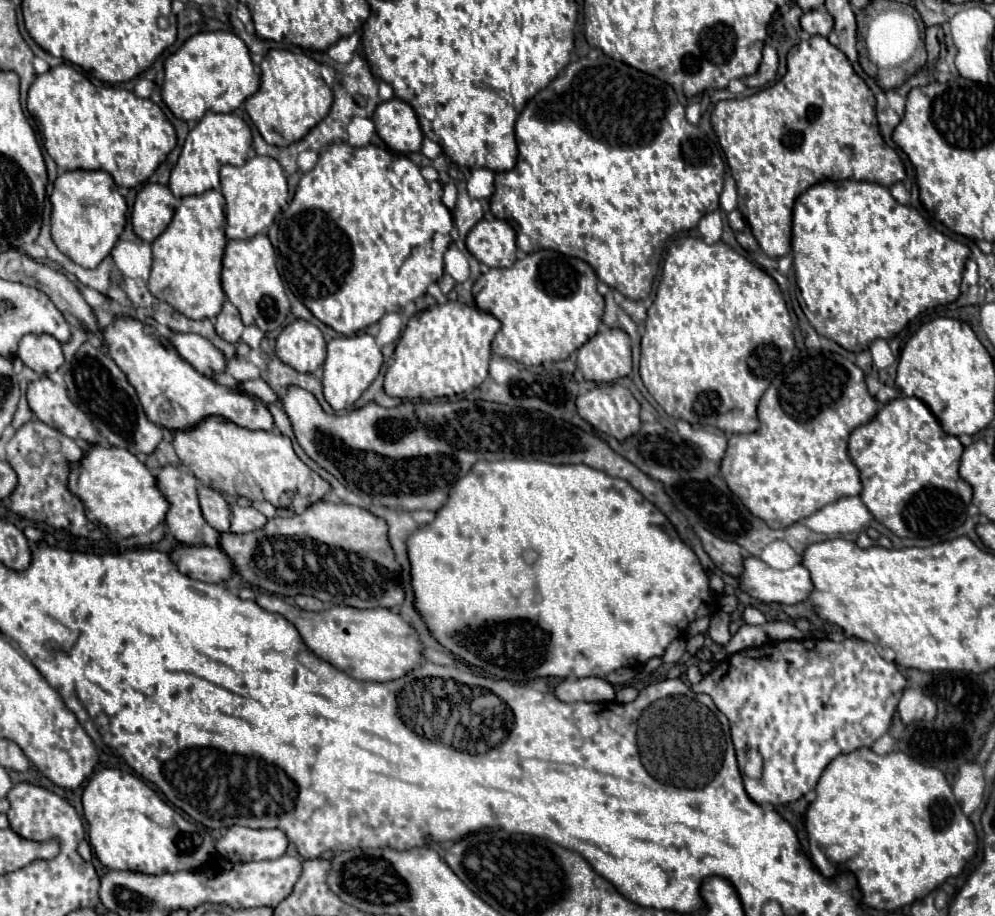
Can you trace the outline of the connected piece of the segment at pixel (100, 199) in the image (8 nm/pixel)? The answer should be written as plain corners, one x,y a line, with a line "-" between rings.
69,170
53,182
51,200
51,238
55,246
83,268
95,268
115,246
125,228
127,204
119,194
111,174
103,170

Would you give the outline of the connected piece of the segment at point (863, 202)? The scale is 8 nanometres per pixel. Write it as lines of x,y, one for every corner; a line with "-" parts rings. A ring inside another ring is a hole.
821,182
803,192
793,208
793,269
801,307
817,334
849,352
863,352
875,338
893,338
927,308
955,302
969,248
937,232
915,210
899,204
889,188
873,182

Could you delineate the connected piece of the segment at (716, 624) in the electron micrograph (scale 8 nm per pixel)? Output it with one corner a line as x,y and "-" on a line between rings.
717,612
711,620
711,626
709,626
709,636
715,644
721,644
725,646
729,640
731,640
731,634
729,634
729,614
725,612

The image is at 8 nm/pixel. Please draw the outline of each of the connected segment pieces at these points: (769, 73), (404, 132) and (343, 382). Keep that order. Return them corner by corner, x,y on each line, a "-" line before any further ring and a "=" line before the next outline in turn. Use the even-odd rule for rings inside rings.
765,46
763,48
763,60
761,60
761,66
759,70
753,74
753,76
745,76
741,82
747,84
749,88
759,88
767,82
771,82
777,74
777,66
779,66
779,60
777,60
777,50
773,46
=
393,98
375,108
373,122
381,140
399,154
411,154
421,150
423,132
417,122
415,110
407,106
407,102
-
379,122
379,124
377,124
=
369,334
337,336
331,342
327,342
327,360
323,364
323,396
331,404
331,408
335,412
351,408
353,402
375,380
375,376
381,370
381,364
383,364
381,348

